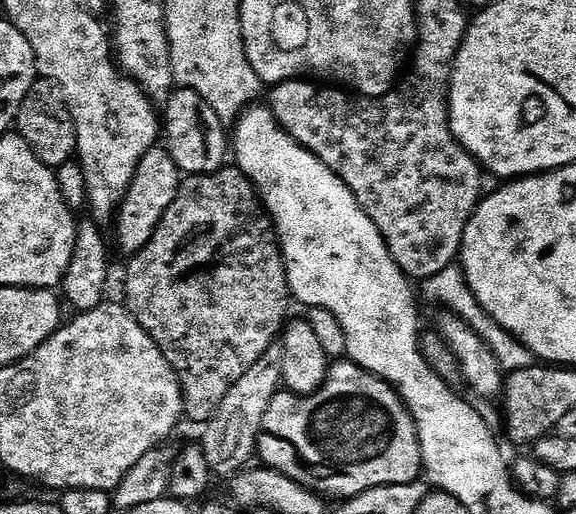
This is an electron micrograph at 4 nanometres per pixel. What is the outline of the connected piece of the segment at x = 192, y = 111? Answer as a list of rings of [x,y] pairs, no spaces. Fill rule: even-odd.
[[[179,86],[170,92],[164,106],[164,146],[172,161],[176,161],[179,171],[186,175],[207,175],[227,166],[227,124],[218,116],[216,109],[200,97],[200,93],[190,87]]]

